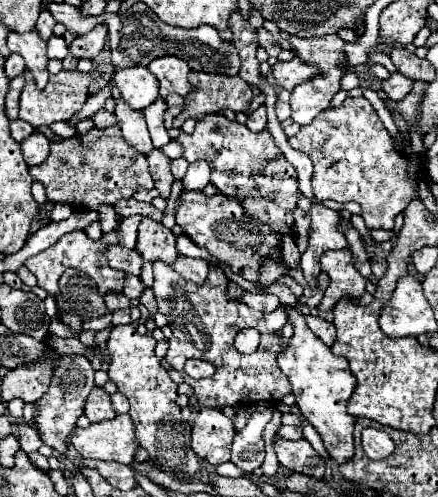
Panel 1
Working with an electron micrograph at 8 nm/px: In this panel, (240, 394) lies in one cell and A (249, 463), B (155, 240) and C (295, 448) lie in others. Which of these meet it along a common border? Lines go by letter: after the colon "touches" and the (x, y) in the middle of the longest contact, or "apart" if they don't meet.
A: touches (262, 401)
B: touches (162, 262)
C: apart

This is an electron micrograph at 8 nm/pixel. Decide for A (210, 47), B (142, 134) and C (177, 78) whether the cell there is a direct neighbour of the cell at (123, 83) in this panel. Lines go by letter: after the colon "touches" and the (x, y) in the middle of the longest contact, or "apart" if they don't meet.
A: touches (130, 67)
B: touches (125, 100)
C: touches (156, 79)

